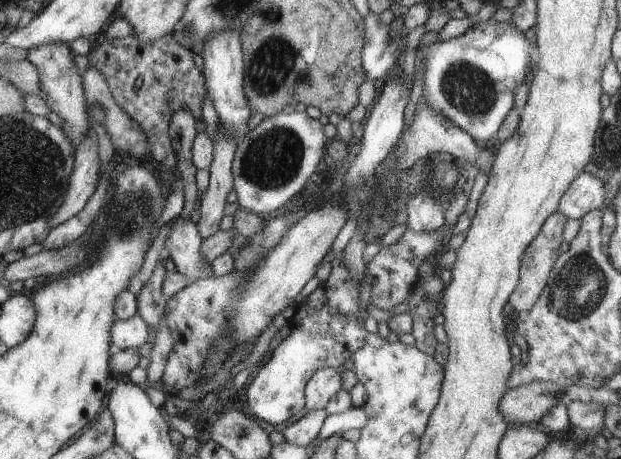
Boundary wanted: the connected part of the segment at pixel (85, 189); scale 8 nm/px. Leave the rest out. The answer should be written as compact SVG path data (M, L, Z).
M88 132L74 149L73 162L64 200L58 206L56 214L52 214L52 218L48 220L50 229L74 216L94 192L100 174L98 142L91 138Z

